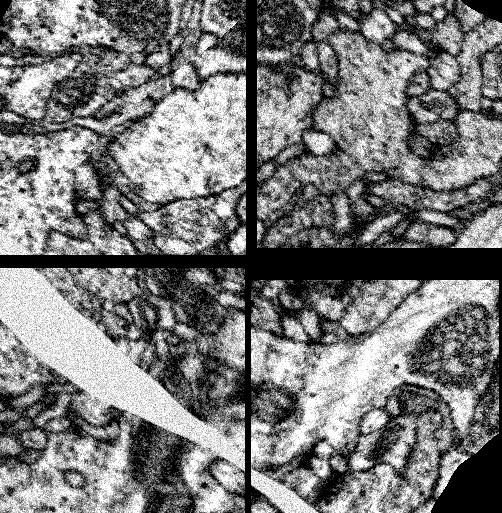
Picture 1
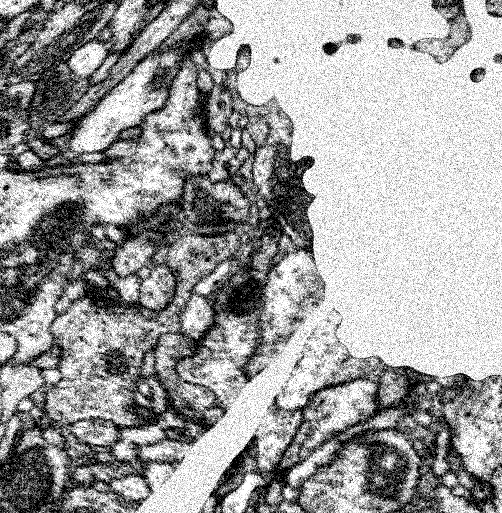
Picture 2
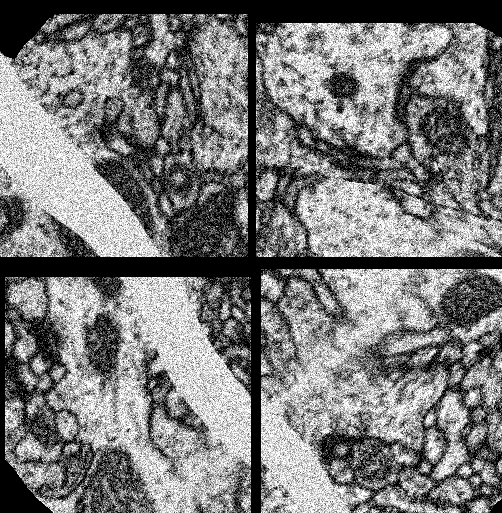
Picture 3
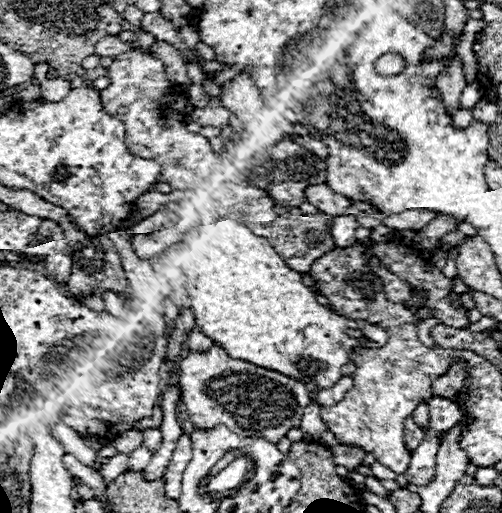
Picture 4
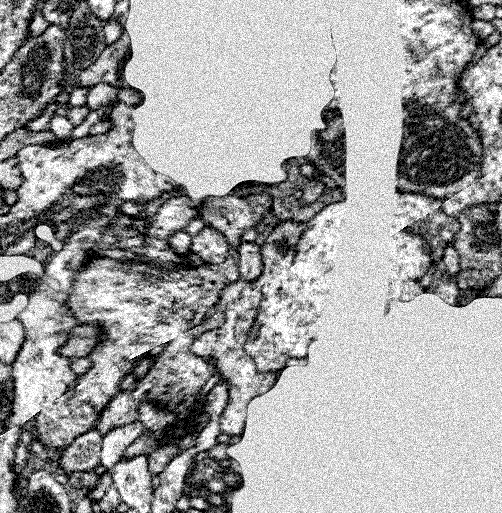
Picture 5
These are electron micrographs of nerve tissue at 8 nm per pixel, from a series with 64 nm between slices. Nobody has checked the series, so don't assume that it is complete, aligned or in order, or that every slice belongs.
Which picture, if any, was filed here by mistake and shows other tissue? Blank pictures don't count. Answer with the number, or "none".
none

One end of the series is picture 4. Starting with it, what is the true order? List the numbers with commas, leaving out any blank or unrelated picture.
4, 1, 3, 5, 2

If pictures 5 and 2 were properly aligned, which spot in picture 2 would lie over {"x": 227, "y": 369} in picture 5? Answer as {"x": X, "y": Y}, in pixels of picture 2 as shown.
{"x": 229, "y": 395}

